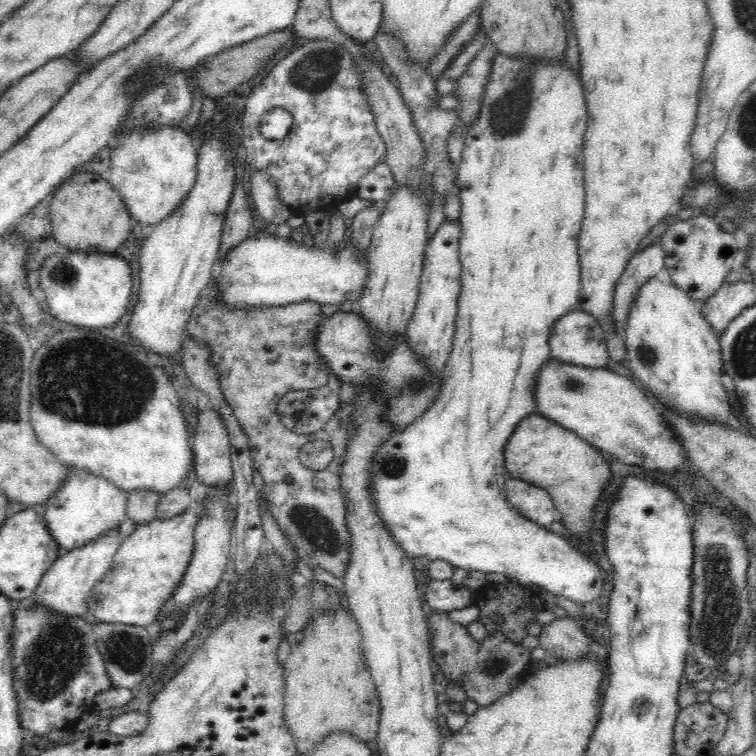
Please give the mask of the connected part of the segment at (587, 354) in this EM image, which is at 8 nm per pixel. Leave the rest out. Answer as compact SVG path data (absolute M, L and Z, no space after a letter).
M572 310L560 316L548 336L548 345L552 358L562 363L574 364L575 366L605 369L609 362L607 345L604 338L604 331L598 325L598 321L592 315L578 310Z

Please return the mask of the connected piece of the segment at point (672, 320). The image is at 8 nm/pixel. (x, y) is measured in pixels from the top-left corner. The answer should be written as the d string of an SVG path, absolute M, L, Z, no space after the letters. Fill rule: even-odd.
M655 276L648 278L638 288L632 306L628 308L623 338L626 350L624 364L628 366L637 382L648 391L650 398L653 397L664 408L672 409L676 413L696 418L704 417L710 423L738 428L739 422L734 418L738 414L734 412L734 406L728 402L728 394L720 379L723 374L723 361L717 333L704 319L701 304L692 300L684 290L677 288L672 282L662 282Z

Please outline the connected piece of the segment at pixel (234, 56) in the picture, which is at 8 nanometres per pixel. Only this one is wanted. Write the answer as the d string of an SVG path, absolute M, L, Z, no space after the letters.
M288 27L222 50L222 52L209 58L203 67L195 68L192 72L193 85L200 86L204 96L211 99L217 100L219 97L228 95L229 92L232 92L244 82L255 78L260 70L268 71L275 60L275 56L280 51L290 50L296 45L295 38L294 30L292 30L292 27Z

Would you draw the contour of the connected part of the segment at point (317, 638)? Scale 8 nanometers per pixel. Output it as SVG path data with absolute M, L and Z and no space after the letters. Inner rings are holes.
M338 609L333 613L318 613L312 624L303 628L303 639L293 646L284 667L284 706L282 717L288 731L294 737L296 755L307 755L331 732L350 733L356 739L367 743L377 738L380 701L374 681L370 678L368 663L361 647L362 635L352 614Z

